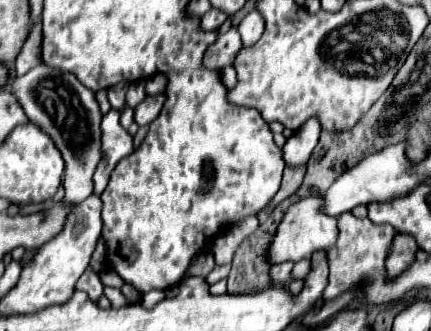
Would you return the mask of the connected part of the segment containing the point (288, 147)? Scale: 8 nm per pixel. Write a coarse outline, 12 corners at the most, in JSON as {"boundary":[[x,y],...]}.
{"boundary":[[306,120],[284,144],[288,166],[306,164],[318,138],[318,120]]}

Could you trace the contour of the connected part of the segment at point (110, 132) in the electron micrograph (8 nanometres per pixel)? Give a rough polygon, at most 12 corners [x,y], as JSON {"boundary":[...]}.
{"boundary":[[118,110],[102,118],[102,160],[94,194],[104,192],[114,166],[134,150]]}

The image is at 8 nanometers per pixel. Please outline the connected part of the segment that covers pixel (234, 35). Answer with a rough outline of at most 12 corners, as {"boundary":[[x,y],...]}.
{"boundary":[[236,28],[222,34],[204,54],[206,68],[234,62],[242,40]]}

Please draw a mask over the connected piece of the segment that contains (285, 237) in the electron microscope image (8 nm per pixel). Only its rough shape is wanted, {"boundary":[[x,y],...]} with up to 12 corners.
{"boundary":[[320,196],[288,208],[266,250],[272,264],[312,258],[338,240]]}

